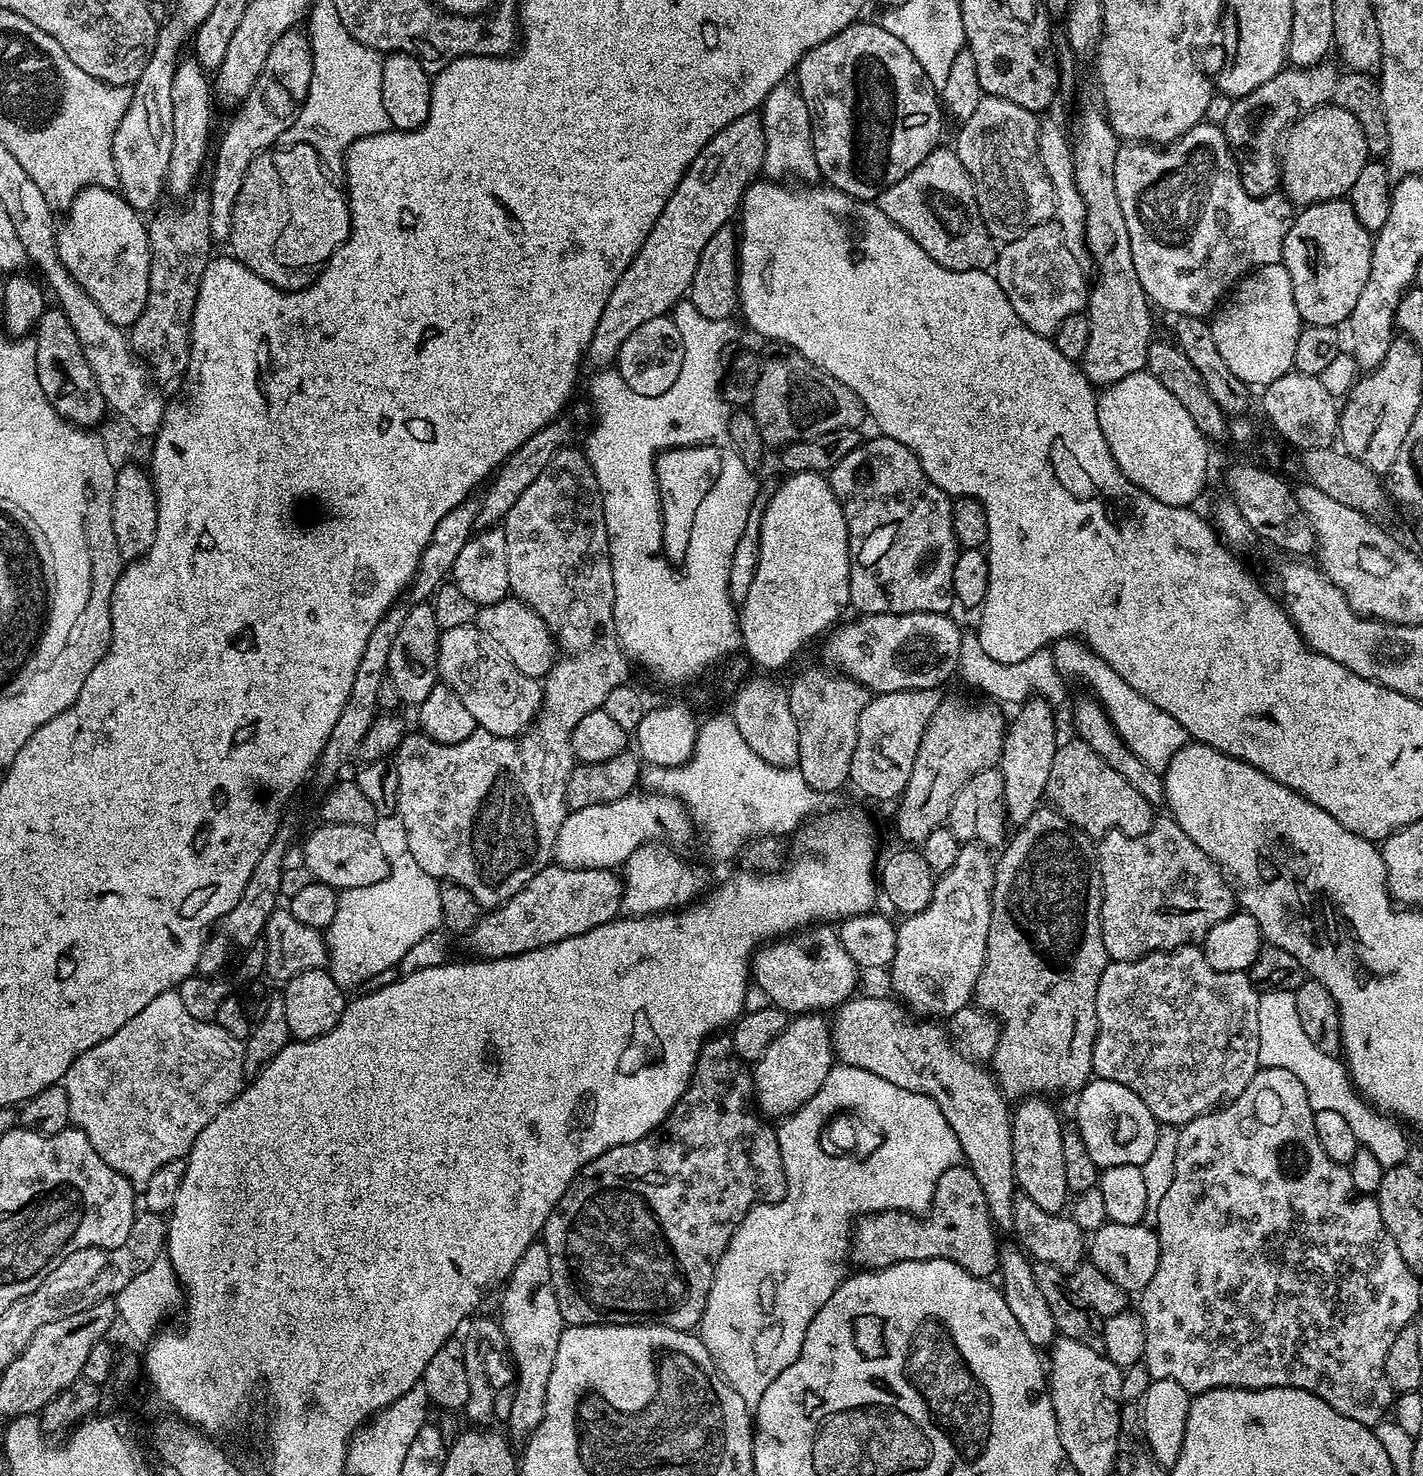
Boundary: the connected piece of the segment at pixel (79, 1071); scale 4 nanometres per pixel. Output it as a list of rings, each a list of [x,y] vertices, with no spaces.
[[[173,990],[158,994],[158,998],[154,998],[154,1002],[150,1002],[150,1006],[146,1006],[146,1010],[138,1010],[138,1014],[134,1014],[134,1018],[130,1018],[130,1022],[126,1022],[126,1026],[122,1026],[122,1030],[110,1034],[110,1038],[106,1038],[106,1042],[98,1042],[98,1046],[86,1050],[73,1062],[70,1070],[66,1070],[62,1083],[70,1098],[70,1121],[75,1127],[83,1130],[86,1138],[90,1138],[90,1146],[94,1146],[94,1150],[98,1150],[98,1154],[102,1158],[102,1162],[106,1162],[106,1166],[118,1170],[118,1174],[125,1176],[132,1183],[133,1188],[142,1190],[146,1186],[146,1182],[150,1182],[150,1174],[154,1174],[154,1170],[158,1170],[158,1166],[162,1166],[166,1162],[184,1160],[188,1151],[194,1146],[198,1134],[202,1134],[202,1130],[206,1130],[206,1126],[210,1126],[210,1118],[214,1118],[214,1114],[218,1114],[218,1110],[231,1104],[235,1096],[246,1087],[244,1045],[245,1041],[228,1033],[217,1022],[193,1018],[186,1010],[179,991]]]

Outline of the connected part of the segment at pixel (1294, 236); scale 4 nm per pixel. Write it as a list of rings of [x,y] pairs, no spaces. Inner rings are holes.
[[[1346,198],[1327,200],[1301,207],[1295,213],[1290,234],[1286,234],[1284,243],[1284,264],[1289,271],[1294,292],[1294,303],[1305,325],[1330,326],[1343,325],[1348,315],[1354,310],[1362,290],[1366,287],[1366,278],[1370,278],[1370,258],[1372,257],[1373,233],[1358,222],[1354,206]]]

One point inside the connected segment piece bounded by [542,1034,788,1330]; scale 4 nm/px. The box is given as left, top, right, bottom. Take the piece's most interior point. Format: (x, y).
(636, 1238)

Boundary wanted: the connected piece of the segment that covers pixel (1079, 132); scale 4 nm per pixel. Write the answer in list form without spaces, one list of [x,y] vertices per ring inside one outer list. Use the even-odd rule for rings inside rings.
[[[1095,99],[1088,100],[1084,104],[1084,109],[1076,116],[1076,126],[1071,129],[1070,143],[1072,146],[1072,162],[1074,164],[1074,182],[1078,186],[1078,192],[1082,194],[1082,198],[1086,202],[1086,242],[1088,243],[1088,254],[1091,263],[1097,264],[1096,268],[1096,280],[1091,281],[1090,291],[1088,294],[1088,306],[1086,309],[1086,315],[1090,322],[1090,342],[1086,342],[1086,354],[1082,361],[1082,367],[1084,375],[1087,376],[1088,381],[1094,386],[1107,386],[1118,382],[1122,378],[1126,378],[1127,375],[1134,374],[1135,372],[1145,371],[1148,367],[1148,348],[1151,346],[1154,339],[1154,333],[1152,333],[1152,312],[1154,313],[1153,305],[1148,299],[1146,290],[1142,290],[1142,282],[1138,282],[1138,270],[1134,270],[1134,262],[1132,261],[1132,255],[1130,254],[1130,234],[1126,230],[1126,218],[1122,214],[1122,206],[1118,206],[1118,186],[1114,186],[1114,158],[1118,158],[1118,150],[1122,147],[1121,137],[1116,135],[1116,131],[1110,126],[1108,121],[1108,115],[1104,112],[1103,107]]]

